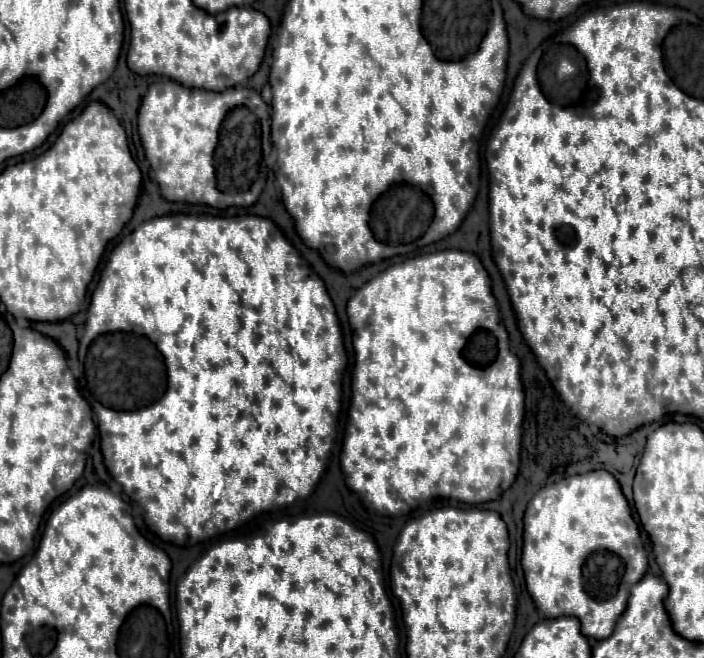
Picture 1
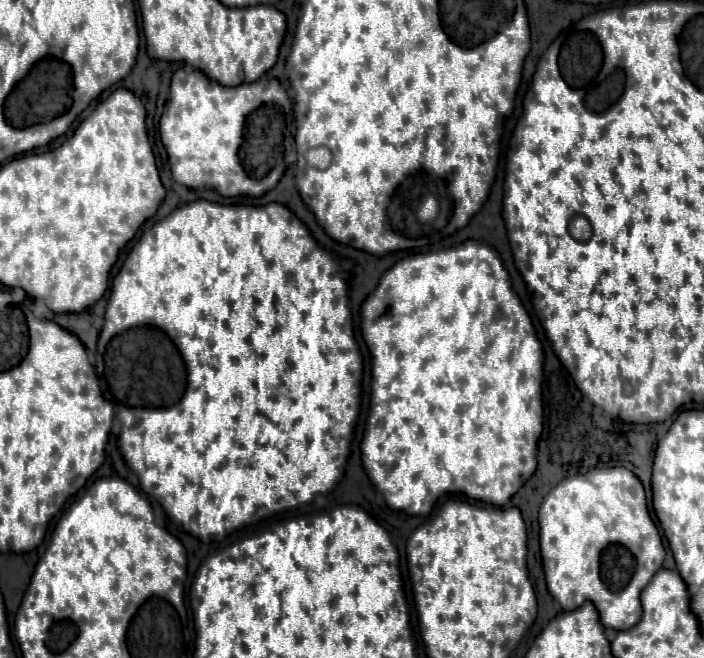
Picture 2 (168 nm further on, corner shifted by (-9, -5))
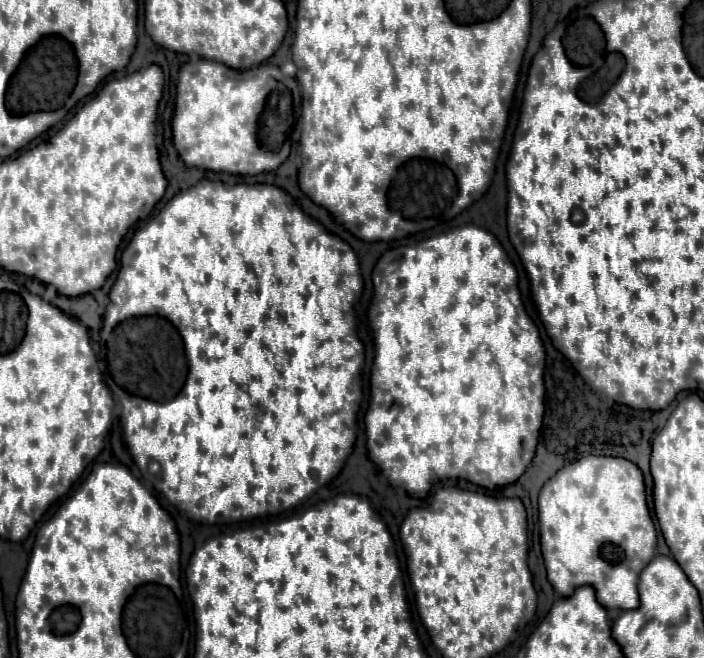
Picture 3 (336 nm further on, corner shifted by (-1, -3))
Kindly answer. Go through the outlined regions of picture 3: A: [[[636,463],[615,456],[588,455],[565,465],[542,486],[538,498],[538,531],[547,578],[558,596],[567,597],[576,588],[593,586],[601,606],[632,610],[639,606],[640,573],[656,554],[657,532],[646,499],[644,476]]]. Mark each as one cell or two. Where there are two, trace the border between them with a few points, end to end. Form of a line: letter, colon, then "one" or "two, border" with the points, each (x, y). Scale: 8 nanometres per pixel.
A: one

